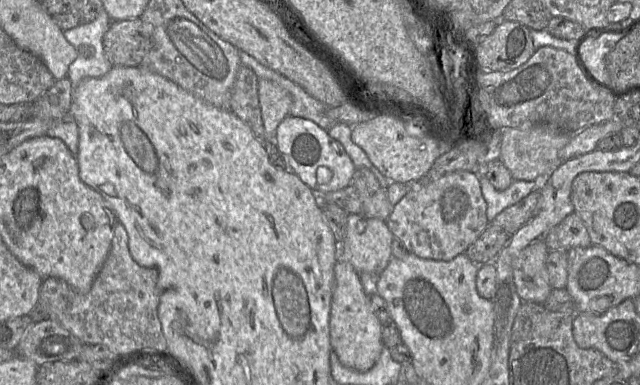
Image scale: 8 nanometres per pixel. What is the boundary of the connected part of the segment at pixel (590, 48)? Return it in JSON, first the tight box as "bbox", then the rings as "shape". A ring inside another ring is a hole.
{"bbox":[581,32,623,85],"shape":[[[601,32],[598,36],[588,38],[582,43],[581,59],[597,81],[610,85],[606,57],[623,37],[621,32]]]}

